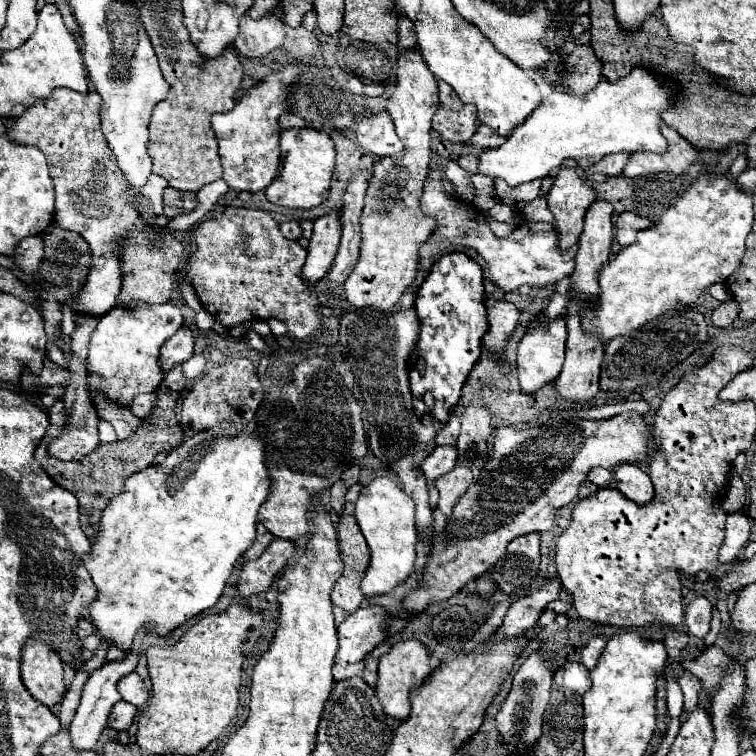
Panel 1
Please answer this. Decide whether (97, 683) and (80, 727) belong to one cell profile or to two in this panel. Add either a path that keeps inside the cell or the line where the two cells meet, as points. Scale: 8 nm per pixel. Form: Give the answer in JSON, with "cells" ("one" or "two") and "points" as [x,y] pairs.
{"cells":"one","points":[[86,705]]}

